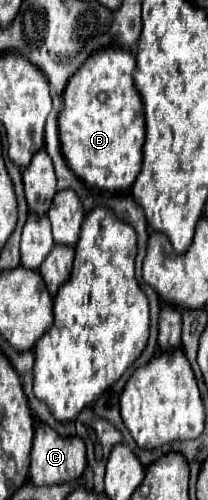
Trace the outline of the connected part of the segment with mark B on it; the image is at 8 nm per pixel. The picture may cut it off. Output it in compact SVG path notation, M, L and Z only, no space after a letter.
M108 47L92 53L86 63L70 77L64 93L64 109L58 117L60 147L70 169L88 185L104 191L128 191L136 181L142 167L142 145L144 145L144 117L142 99L134 89L132 71L136 67L136 57L130 51Z

